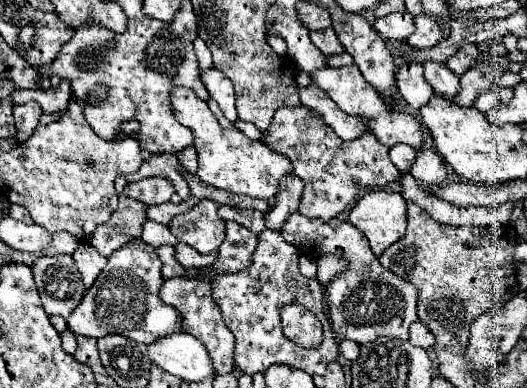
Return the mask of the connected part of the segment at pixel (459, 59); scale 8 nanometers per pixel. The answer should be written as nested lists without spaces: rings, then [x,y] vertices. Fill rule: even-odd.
[[[463,45],[451,59],[445,61],[447,67],[451,67],[457,75],[461,75],[463,71],[467,71],[475,59],[479,57],[479,51],[477,51],[477,45]]]

